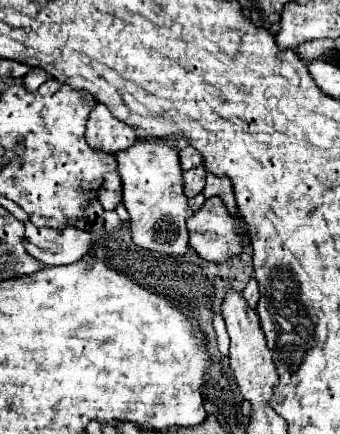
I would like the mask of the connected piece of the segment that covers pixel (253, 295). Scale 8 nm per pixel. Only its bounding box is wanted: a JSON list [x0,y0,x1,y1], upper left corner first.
[242,279,258,309]

